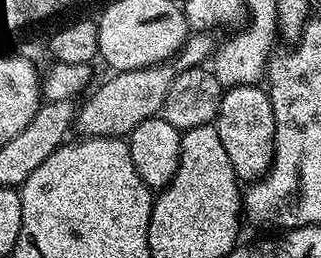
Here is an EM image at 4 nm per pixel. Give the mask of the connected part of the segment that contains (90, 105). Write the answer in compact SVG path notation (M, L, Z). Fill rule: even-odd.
M207 32L192 33L173 61L112 73L108 82L101 83L99 87L96 85L90 91L91 98L82 99L83 107L78 107L75 116L75 126L80 130L78 133L88 138L123 138L130 136L141 120L162 115L165 96L169 96L169 84L173 84L177 71L204 65L215 53L217 42L210 36Z

